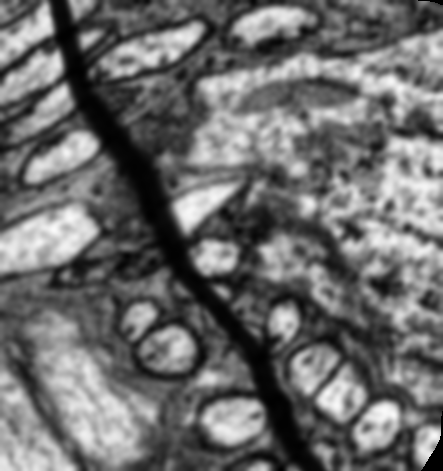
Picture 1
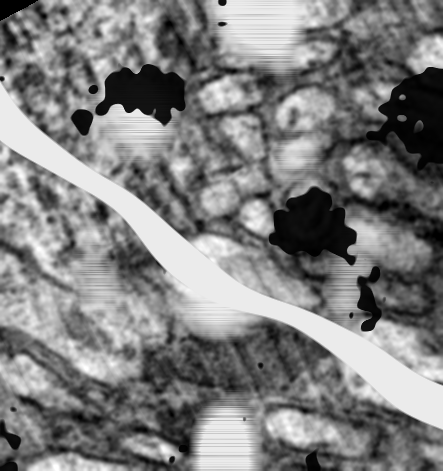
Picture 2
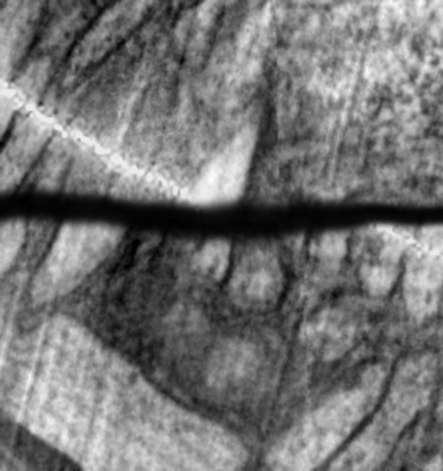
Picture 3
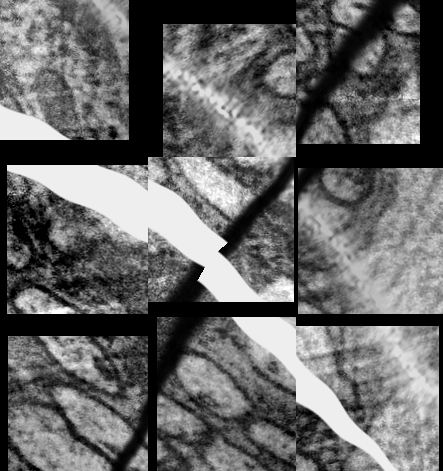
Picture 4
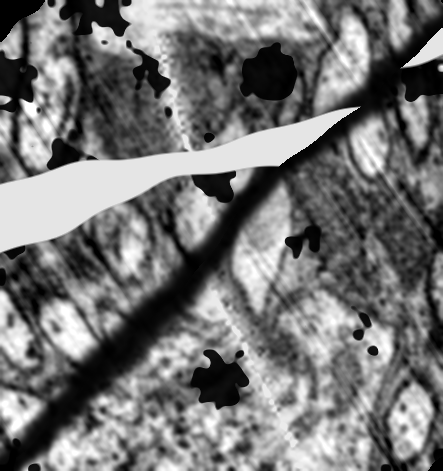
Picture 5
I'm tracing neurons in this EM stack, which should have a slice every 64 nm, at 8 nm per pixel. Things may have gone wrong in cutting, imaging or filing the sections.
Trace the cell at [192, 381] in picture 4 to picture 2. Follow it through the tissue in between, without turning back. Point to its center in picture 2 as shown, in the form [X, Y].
[312, 430]

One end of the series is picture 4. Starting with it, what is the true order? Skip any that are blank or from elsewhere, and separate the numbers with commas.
4, 1, 3, 5, 2

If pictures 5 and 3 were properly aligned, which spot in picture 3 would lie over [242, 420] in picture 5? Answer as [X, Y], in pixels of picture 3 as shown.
[322, 92]

